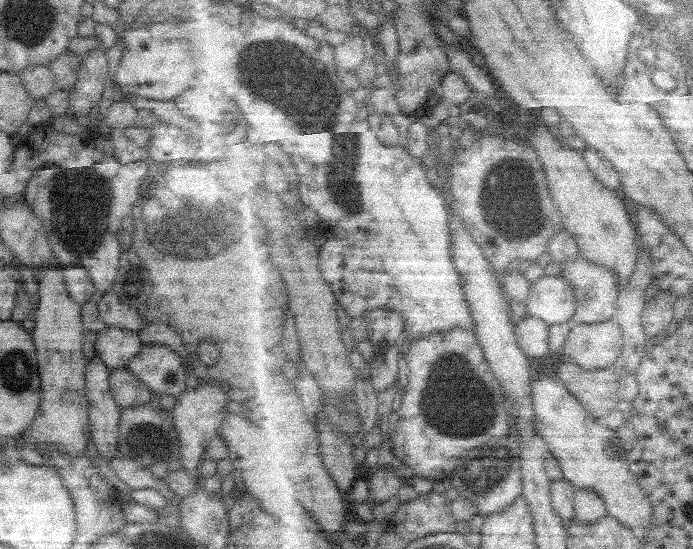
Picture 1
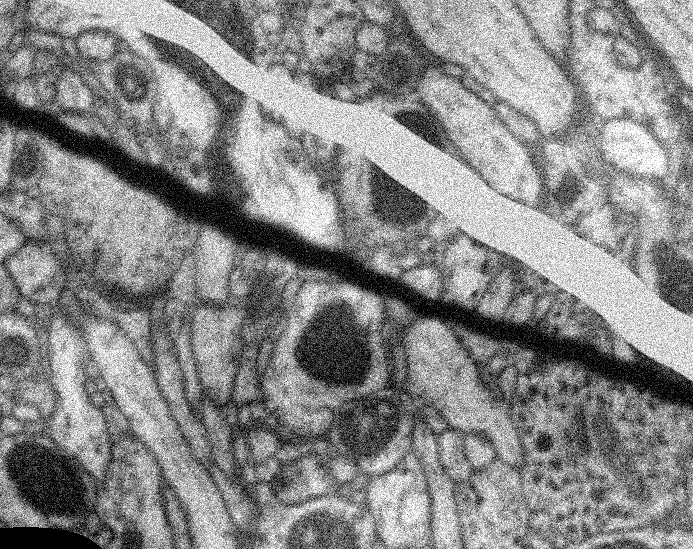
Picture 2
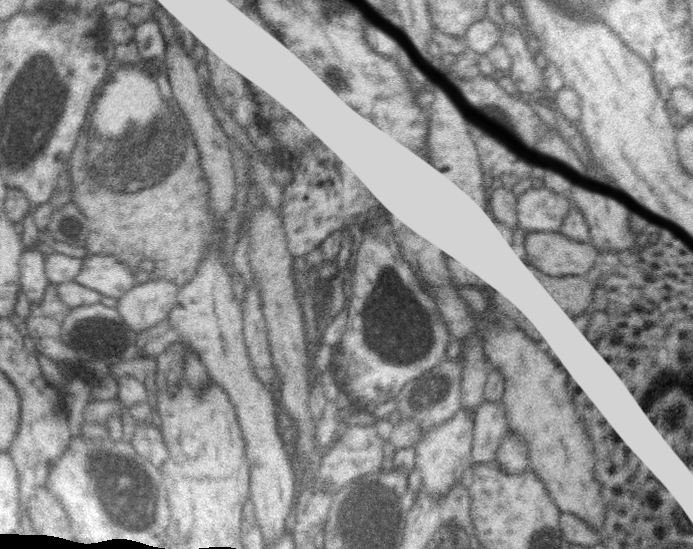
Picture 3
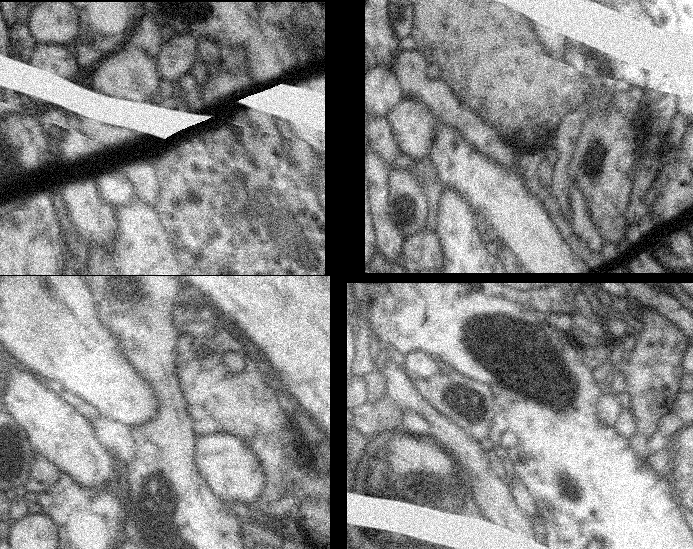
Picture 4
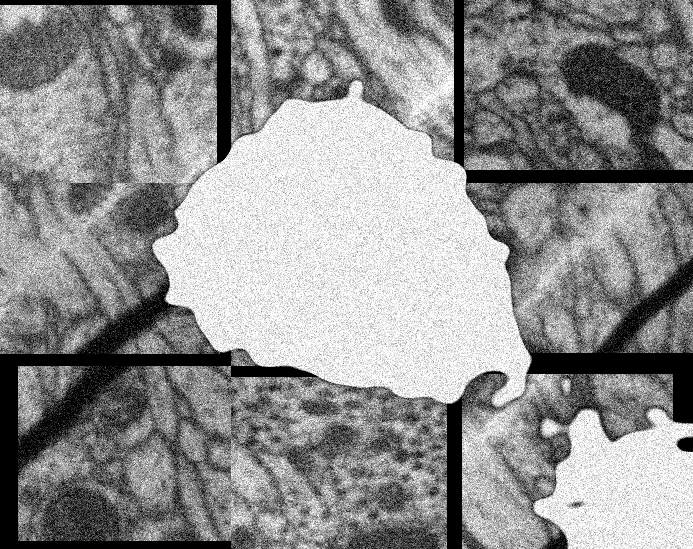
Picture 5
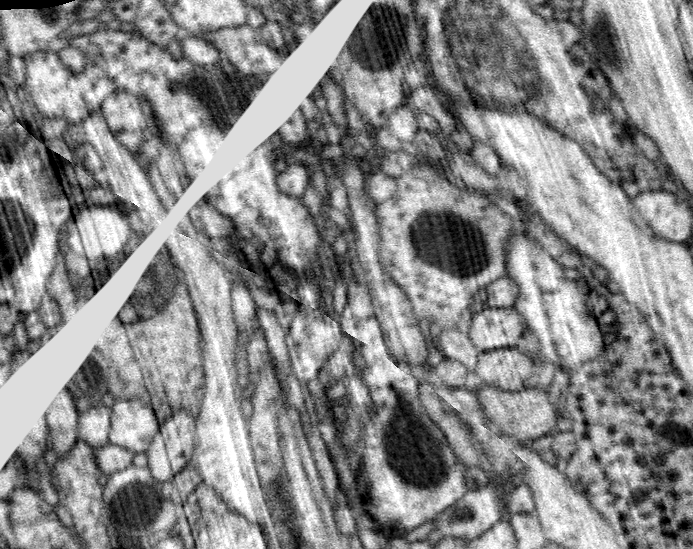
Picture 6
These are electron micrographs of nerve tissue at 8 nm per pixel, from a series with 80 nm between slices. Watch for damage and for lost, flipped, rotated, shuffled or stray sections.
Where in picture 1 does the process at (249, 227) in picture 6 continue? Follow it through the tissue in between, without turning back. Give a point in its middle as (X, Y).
(386, 230)

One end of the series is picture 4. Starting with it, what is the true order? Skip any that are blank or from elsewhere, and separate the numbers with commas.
4, 2, 1, 5, 3, 6

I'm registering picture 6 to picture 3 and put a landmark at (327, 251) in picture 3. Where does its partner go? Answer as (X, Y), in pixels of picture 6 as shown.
(333, 378)

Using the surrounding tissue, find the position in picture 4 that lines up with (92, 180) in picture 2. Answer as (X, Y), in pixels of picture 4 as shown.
(462, 31)

